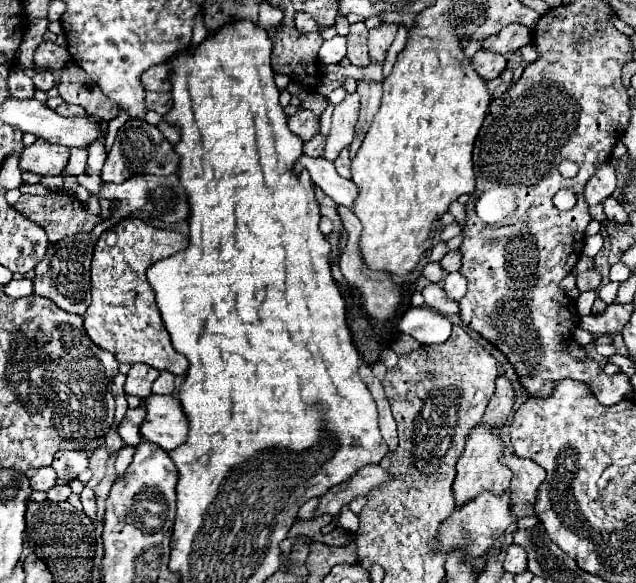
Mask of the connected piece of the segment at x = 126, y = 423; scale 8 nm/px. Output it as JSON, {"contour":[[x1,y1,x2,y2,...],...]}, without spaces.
{"contour":[[144,400,140,402,138,408,128,410,122,424,120,424,118,432,120,432,120,436,122,436,122,440,126,444,136,446,136,444,142,442,142,438,140,438,140,422,142,422,142,418,144,418]]}

